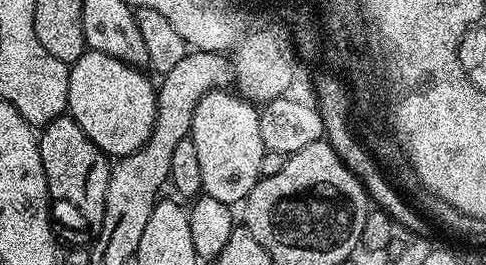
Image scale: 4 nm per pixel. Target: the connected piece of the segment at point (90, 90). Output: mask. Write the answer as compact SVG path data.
M86 49L69 68L68 114L91 137L104 155L128 157L153 135L157 121L158 88L139 67L119 61L102 51Z

